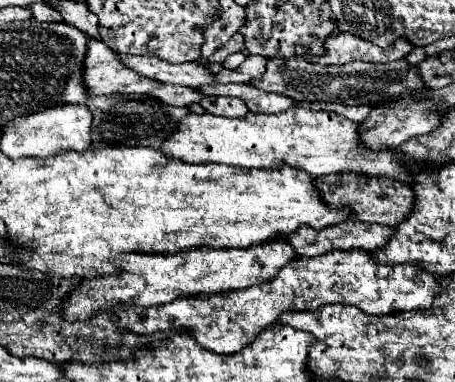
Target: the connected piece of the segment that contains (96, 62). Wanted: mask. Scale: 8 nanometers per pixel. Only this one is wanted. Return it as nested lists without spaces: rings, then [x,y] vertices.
[[[88,37],[86,47],[86,87],[90,97],[98,95],[130,95],[130,93],[150,93],[158,87],[158,81],[138,75],[136,71],[122,67],[118,63],[118,53],[106,47],[100,39]]]

